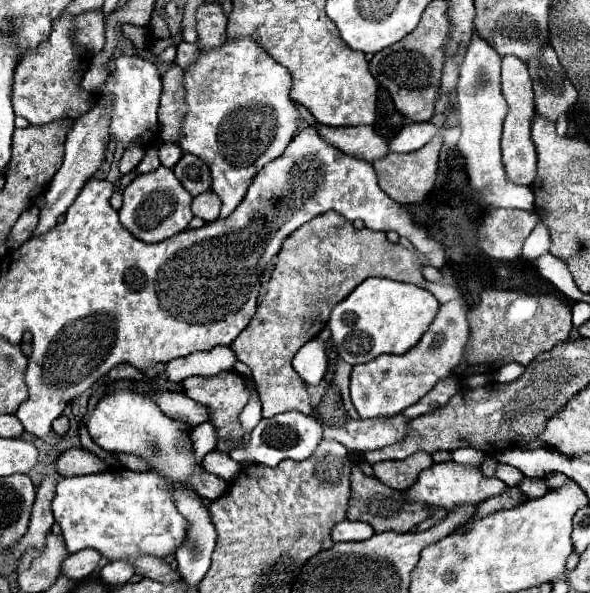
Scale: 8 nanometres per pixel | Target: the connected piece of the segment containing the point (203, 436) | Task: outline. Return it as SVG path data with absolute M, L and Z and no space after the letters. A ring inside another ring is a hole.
M201 423L199 427L193 427L191 431L191 441L193 441L193 449L197 453L197 459L203 461L203 457L215 449L215 431L211 423Z

